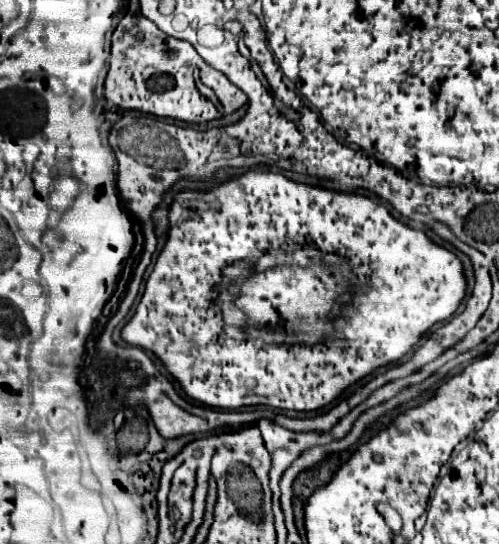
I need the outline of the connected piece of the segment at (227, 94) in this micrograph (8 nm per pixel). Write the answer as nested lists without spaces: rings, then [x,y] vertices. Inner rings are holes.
[[[222,79],[222,81],[224,81],[224,85],[220,83],[220,87],[218,87],[218,101],[222,103],[222,115],[228,115],[246,103],[246,95],[238,87],[234,87],[230,81],[226,81],[226,79]]]

